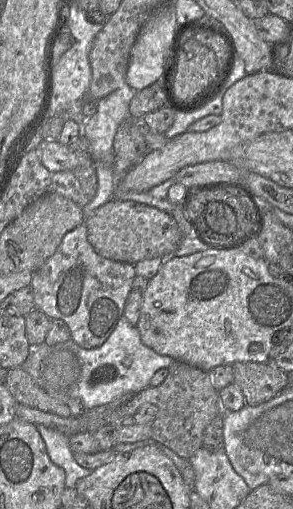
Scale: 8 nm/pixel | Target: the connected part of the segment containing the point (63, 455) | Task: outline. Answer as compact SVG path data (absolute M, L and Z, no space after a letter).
M37 425L37 429L51 461L65 471L65 486L75 488L76 482L93 470L83 468L76 462L70 447L70 436L44 425Z

